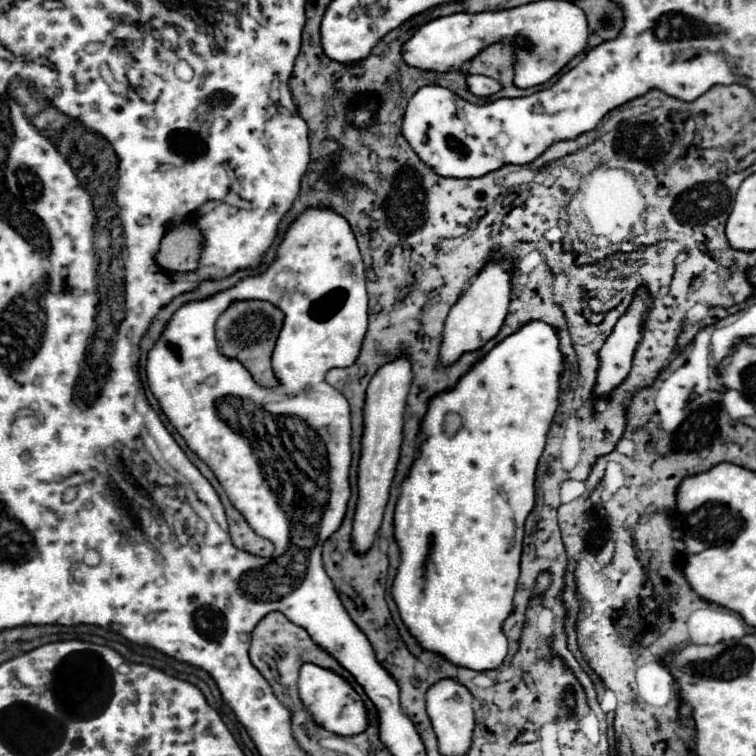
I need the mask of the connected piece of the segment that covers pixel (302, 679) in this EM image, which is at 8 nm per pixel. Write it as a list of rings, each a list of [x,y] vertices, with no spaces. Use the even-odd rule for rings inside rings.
[[[307,662],[299,670],[299,696],[305,708],[313,714],[315,722],[340,736],[353,736],[365,732],[369,728],[369,710],[349,680],[333,670],[321,668],[313,662]]]

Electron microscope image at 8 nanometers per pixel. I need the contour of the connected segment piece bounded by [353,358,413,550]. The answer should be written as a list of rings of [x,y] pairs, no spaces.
[[[405,358],[381,366],[367,388],[365,400],[365,434],[361,440],[361,462],[359,462],[359,500],[353,522],[353,546],[357,550],[369,550],[375,534],[381,526],[383,510],[389,500],[391,482],[395,476],[399,450],[401,450],[401,428],[403,428],[403,408],[411,384],[411,364]]]

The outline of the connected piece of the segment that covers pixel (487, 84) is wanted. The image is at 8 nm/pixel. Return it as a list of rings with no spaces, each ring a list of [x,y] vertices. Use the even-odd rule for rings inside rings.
[[[467,76],[467,86],[473,96],[491,96],[499,90],[499,84],[486,76]]]

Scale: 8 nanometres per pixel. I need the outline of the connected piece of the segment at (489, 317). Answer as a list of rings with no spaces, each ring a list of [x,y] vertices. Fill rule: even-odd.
[[[489,262],[485,270],[471,282],[465,294],[457,300],[453,310],[445,320],[443,342],[439,350],[439,366],[447,368],[455,364],[465,352],[481,350],[491,338],[495,338],[505,322],[509,310],[509,292],[511,292],[511,264],[507,262]]]

